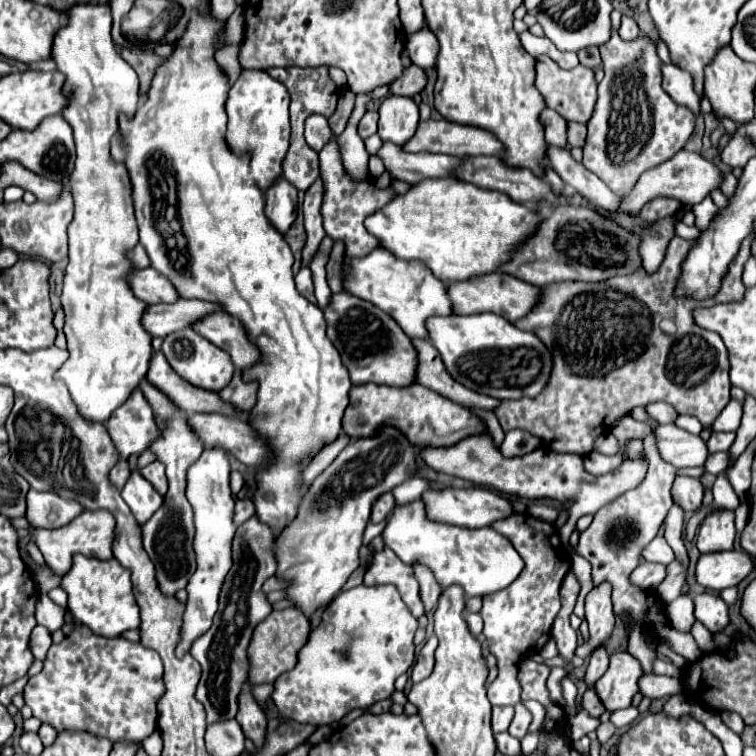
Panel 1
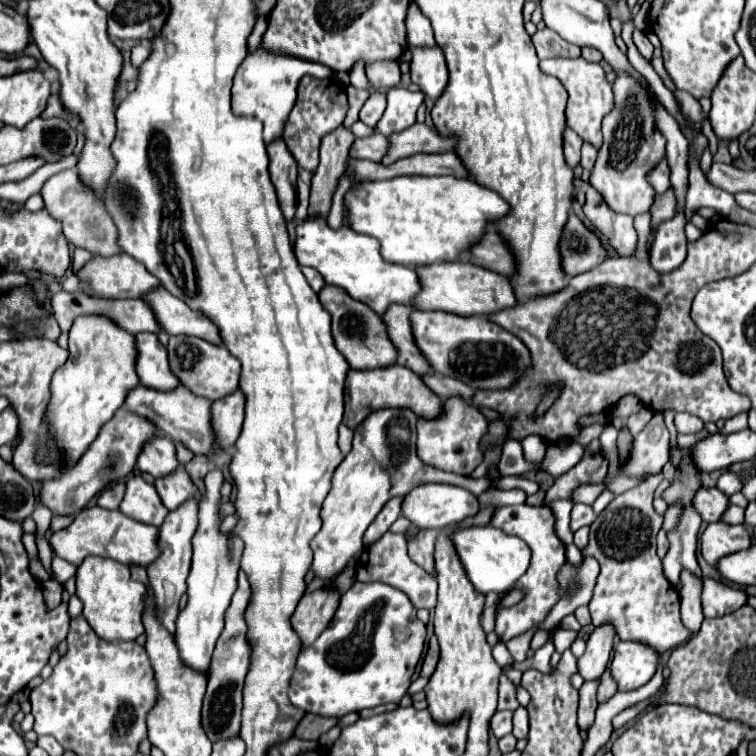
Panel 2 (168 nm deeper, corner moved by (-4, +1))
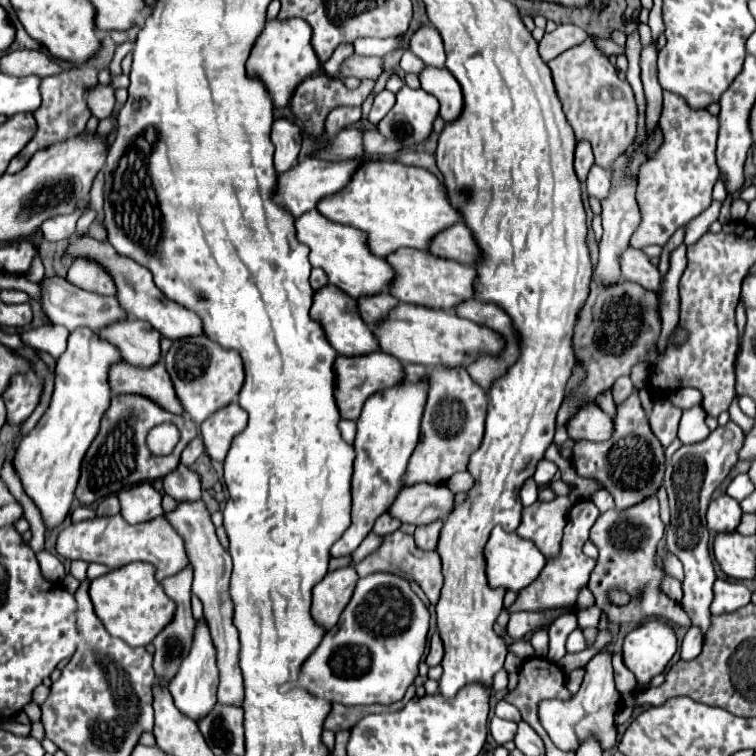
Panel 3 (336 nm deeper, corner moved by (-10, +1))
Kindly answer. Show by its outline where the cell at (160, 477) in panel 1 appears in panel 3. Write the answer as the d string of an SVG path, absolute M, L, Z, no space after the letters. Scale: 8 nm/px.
M204 500L182 502L172 512L166 514L166 520L174 526L174 530L182 536L186 544L186 554L190 556L190 564L194 566L194 584L192 592L204 604L204 618L210 626L210 634L214 646L218 650L218 670L220 670L220 686L218 686L218 702L222 704L240 704L242 702L242 670L238 668L238 652L240 640L238 630L234 628L234 602L230 600L230 574L232 574L232 558L224 550L224 546L216 538L216 528L210 520L210 512Z

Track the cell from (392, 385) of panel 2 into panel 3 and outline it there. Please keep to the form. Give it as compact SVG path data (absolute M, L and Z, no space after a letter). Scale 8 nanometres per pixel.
M372 352L368 356L354 356L354 358L338 356L338 360L334 362L334 372L336 372L334 396L336 396L338 408L342 412L342 418L348 418L348 420L358 420L358 416L362 412L362 404L374 392L394 388L394 386L402 384L406 378L404 364L400 360L394 360L394 356L384 354L384 352Z

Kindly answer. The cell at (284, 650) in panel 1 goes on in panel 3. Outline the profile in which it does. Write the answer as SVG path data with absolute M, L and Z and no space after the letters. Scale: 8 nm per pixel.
M352 566L334 570L324 576L312 590L312 618L324 630L330 630L338 624L338 618L346 604L352 598L358 574Z

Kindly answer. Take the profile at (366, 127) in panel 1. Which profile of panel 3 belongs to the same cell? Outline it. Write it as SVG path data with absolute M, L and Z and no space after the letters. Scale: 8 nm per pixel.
M382 90L382 92L374 98L374 104L372 104L372 110L370 110L368 120L370 120L372 124L378 124L378 122L390 112L392 106L394 106L394 94L388 92L388 90Z

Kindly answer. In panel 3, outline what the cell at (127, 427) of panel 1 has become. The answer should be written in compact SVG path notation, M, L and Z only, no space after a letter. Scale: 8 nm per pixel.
M180 464L174 472L166 474L162 478L162 484L164 484L164 492L170 494L176 502L202 498L198 474L194 470L190 470L188 466L184 466L184 464Z

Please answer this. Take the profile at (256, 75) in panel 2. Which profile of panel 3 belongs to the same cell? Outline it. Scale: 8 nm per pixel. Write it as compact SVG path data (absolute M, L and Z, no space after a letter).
M290 18L284 22L272 20L266 24L264 32L258 36L258 40L252 48L246 70L256 80L262 80L262 84L270 92L270 98L272 98L276 110L284 110L290 104L292 94L296 92L298 84L302 80L306 80L308 76L320 72L320 68L322 68L312 44L310 44L310 32L312 32L310 26L300 18Z

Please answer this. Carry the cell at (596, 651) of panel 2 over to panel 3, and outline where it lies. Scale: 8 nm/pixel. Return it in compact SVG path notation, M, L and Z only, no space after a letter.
M602 650L598 652L586 666L584 682L570 700L544 700L540 702L540 722L546 728L550 740L562 748L562 750L576 750L578 744L588 738L596 736L602 744L604 750L612 748L616 744L616 726L614 726L614 712L620 704L620 694L614 688L614 678L612 678L612 664L610 664L610 652Z

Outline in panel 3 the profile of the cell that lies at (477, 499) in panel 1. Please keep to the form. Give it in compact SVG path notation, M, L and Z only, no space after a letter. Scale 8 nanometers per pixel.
M414 484L402 488L396 502L390 506L390 514L400 522L426 526L434 520L446 520L446 514L454 510L454 492L446 484Z

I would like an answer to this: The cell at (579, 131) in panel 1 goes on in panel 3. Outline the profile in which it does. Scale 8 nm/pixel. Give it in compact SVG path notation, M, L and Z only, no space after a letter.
M596 164L590 168L588 180L586 180L586 190L590 196L596 196L598 200L606 198L608 190L610 190L610 176L604 168L598 168Z

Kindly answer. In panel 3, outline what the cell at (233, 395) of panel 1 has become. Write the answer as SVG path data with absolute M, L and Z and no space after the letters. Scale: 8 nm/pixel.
M232 402L230 406L220 408L218 412L214 412L214 416L208 416L202 422L204 446L212 460L224 462L234 436L246 428L246 420L248 416L240 408L240 404Z

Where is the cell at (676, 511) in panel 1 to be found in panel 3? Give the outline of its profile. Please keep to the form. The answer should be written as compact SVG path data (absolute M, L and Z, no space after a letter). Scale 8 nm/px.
M690 626L690 630L686 632L686 636L682 640L680 658L682 660L692 660L700 654L700 650L702 650L702 630L698 626Z

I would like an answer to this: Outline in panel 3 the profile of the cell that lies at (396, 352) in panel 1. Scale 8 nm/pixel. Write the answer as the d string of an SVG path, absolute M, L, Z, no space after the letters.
M326 284L324 288L320 288L314 294L314 304L312 304L310 312L322 324L328 342L340 356L348 356L348 358L350 356L366 356L366 354L380 350L378 338L374 336L374 332L368 328L368 324L360 316L358 302L350 300L350 296L346 296L340 288L334 288L332 284Z

